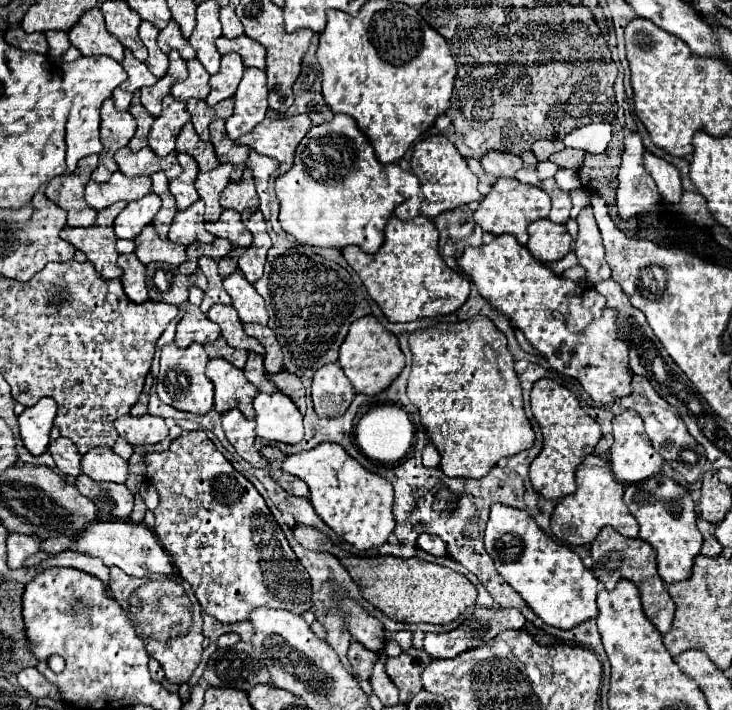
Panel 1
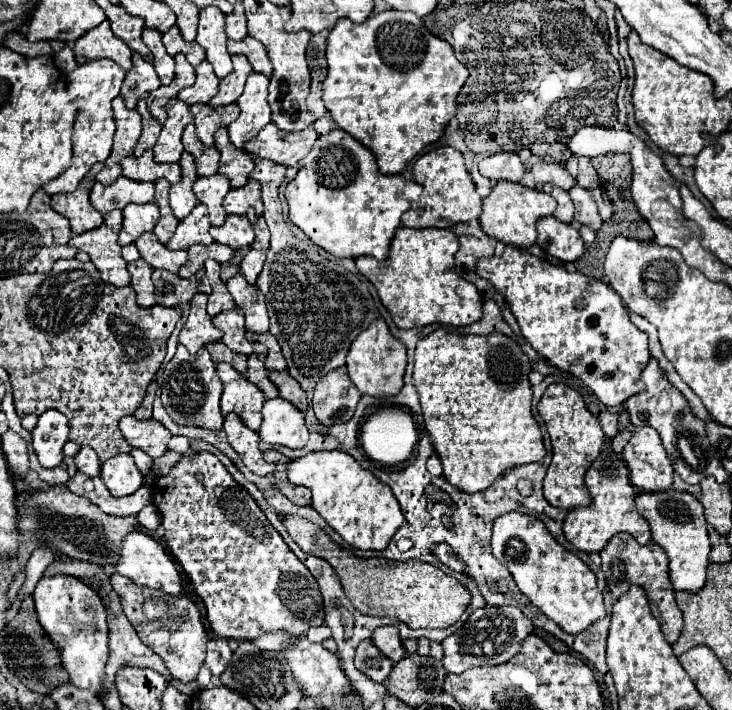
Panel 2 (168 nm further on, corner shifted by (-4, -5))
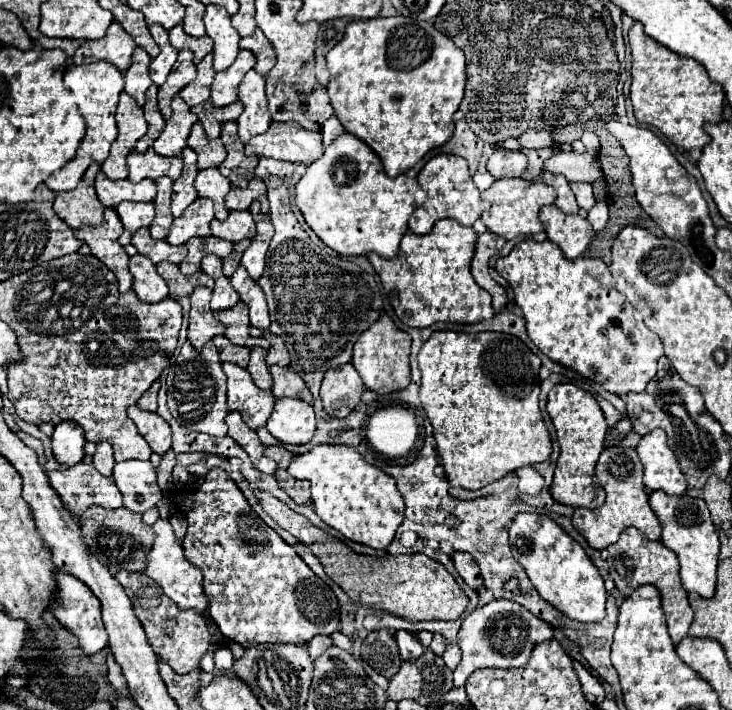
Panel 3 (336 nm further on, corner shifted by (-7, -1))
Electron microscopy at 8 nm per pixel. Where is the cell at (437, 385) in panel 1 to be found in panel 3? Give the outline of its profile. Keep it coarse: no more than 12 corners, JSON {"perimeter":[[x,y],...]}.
{"perimeter":[[433,332],[421,404],[451,486],[553,446],[541,360],[511,334]]}

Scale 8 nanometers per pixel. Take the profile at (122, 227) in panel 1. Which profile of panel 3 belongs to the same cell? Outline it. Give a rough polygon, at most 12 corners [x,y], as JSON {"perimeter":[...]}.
{"perimeter":[[123,202],[115,212],[123,224],[119,242],[151,226],[155,208],[151,202]]}

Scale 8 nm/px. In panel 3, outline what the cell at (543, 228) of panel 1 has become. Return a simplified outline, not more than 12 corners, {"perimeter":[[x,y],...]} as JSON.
{"perimeter":[[553,204],[539,210],[549,240],[579,258],[595,236],[589,220]]}

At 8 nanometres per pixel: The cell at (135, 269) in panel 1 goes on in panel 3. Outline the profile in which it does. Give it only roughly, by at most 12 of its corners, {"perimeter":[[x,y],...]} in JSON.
{"perimeter":[[149,258],[129,260],[133,290],[143,302],[169,296],[165,280]]}

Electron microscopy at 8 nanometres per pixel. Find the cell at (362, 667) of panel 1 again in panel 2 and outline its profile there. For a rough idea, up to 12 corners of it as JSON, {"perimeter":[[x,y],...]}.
{"perimeter":[[370,640],[356,648],[354,666],[374,682],[392,670]]}

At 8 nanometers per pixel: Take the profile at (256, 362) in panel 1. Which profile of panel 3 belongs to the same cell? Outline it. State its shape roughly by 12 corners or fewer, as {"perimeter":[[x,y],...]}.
{"perimeter":[[251,348],[249,374],[257,388],[271,390],[267,350]]}

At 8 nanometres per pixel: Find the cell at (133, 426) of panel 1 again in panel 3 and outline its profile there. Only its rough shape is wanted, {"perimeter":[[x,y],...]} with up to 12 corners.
{"perimeter":[[155,412],[127,414],[153,452],[171,450],[171,428]]}

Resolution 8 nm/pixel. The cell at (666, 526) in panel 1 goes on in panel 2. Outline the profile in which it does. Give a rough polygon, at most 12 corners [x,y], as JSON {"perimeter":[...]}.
{"perimeter":[[688,492],[636,496],[674,590],[706,582],[708,526]]}

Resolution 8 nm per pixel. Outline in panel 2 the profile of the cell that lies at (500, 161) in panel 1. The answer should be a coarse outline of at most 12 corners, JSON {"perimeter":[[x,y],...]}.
{"perimeter":[[514,152],[480,160],[490,180],[520,182],[526,168]]}

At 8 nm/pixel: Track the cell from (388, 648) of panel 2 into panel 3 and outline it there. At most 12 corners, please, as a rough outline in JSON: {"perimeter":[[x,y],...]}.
{"perimeter":[[411,632],[395,634],[403,660],[417,660],[425,646]]}

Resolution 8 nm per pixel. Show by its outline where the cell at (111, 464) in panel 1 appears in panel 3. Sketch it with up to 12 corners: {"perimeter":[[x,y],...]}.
{"perimeter":[[117,462],[113,480],[131,512],[163,498],[151,462]]}

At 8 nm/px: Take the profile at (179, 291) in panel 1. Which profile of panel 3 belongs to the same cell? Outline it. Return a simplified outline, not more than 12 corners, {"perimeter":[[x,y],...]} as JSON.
{"perimeter":[[171,262],[157,264],[173,298],[189,296],[197,284]]}

